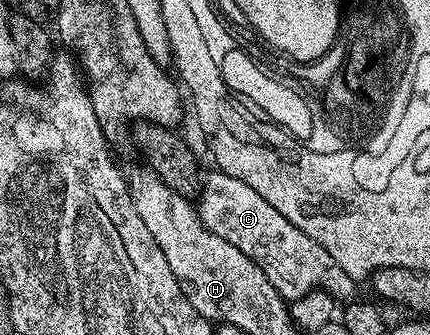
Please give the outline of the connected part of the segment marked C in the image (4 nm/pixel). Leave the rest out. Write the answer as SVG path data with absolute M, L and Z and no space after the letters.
M221 171L213 172L201 178L197 190L196 212L203 227L220 235L220 239L232 243L232 247L251 257L266 272L266 278L270 282L283 281L290 285L293 281L302 281L306 277L307 286L317 286L318 276L322 273L322 261L324 262L322 245L316 243L316 239L304 235L300 227L288 223L288 219L284 219L284 215L280 215L280 211L276 211L268 199L256 195L248 183Z

